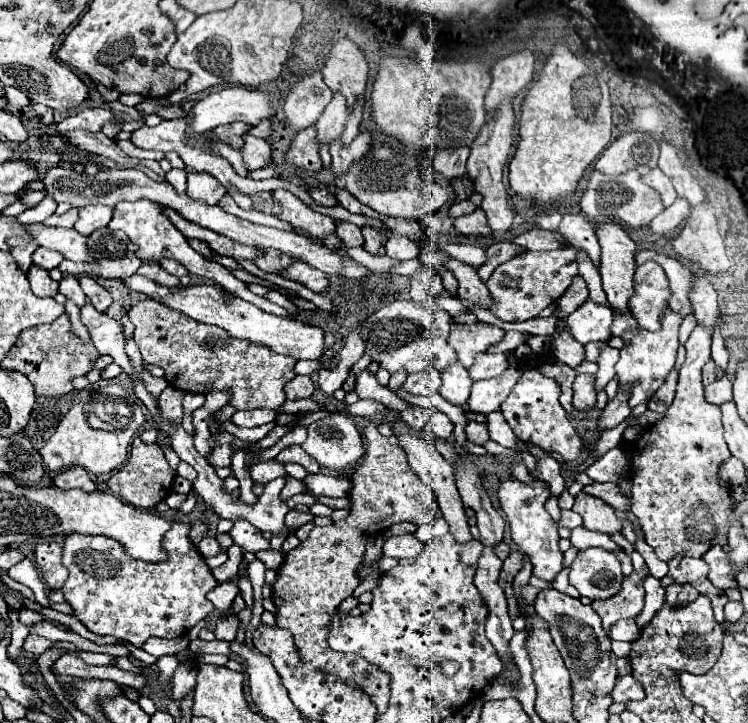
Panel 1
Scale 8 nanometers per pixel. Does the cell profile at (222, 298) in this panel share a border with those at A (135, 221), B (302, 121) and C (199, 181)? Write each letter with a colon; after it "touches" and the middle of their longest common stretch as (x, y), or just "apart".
A: touches (248, 301)
B: apart
C: apart

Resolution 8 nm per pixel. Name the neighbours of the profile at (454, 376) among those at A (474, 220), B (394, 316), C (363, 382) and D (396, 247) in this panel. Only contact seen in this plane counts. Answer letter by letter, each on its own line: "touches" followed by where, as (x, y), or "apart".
A: apart
B: touches (449, 365)
C: apart
D: apart

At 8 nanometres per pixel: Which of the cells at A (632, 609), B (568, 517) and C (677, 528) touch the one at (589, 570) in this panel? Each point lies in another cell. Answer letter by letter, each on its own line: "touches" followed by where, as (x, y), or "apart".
A: touches (613, 594)
B: apart
C: apart

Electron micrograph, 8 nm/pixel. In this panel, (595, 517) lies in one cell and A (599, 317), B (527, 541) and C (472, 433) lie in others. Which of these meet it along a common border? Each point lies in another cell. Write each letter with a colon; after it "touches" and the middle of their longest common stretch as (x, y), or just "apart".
A: apart
B: apart
C: apart

